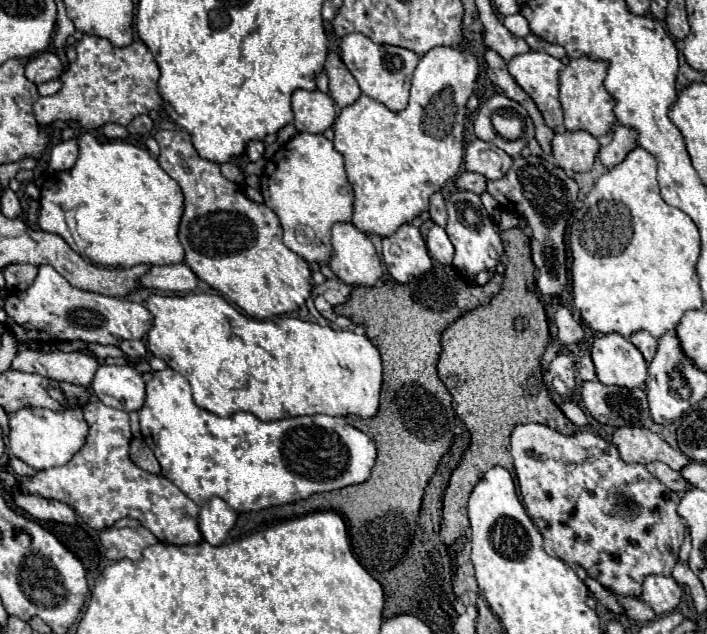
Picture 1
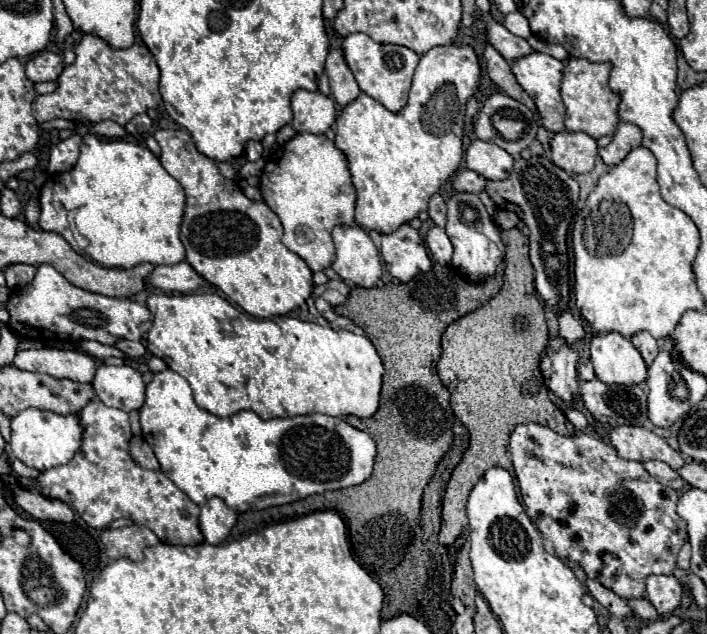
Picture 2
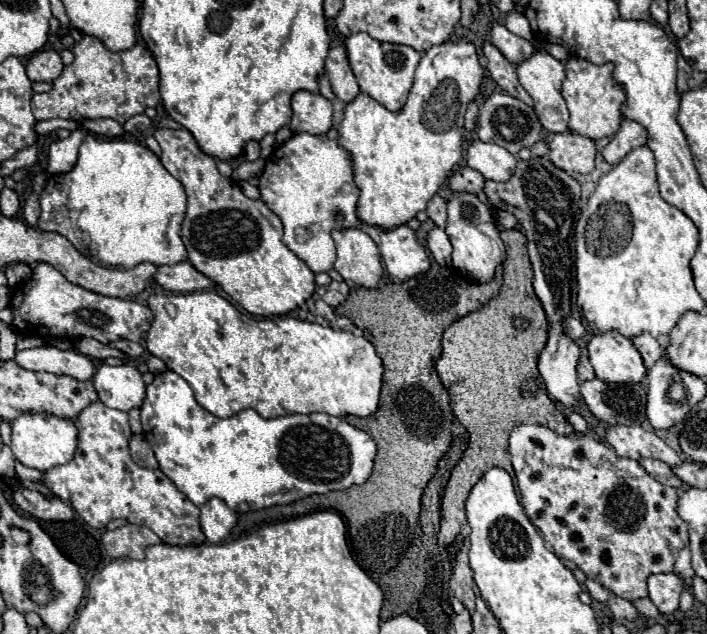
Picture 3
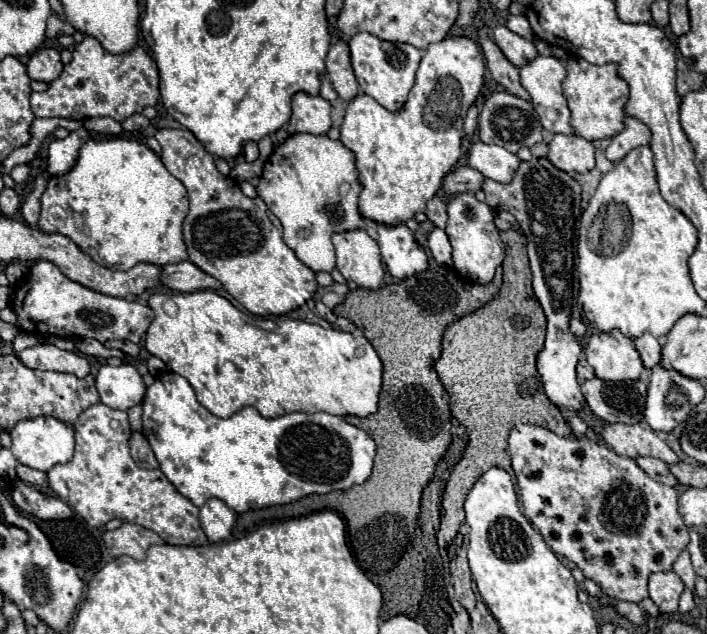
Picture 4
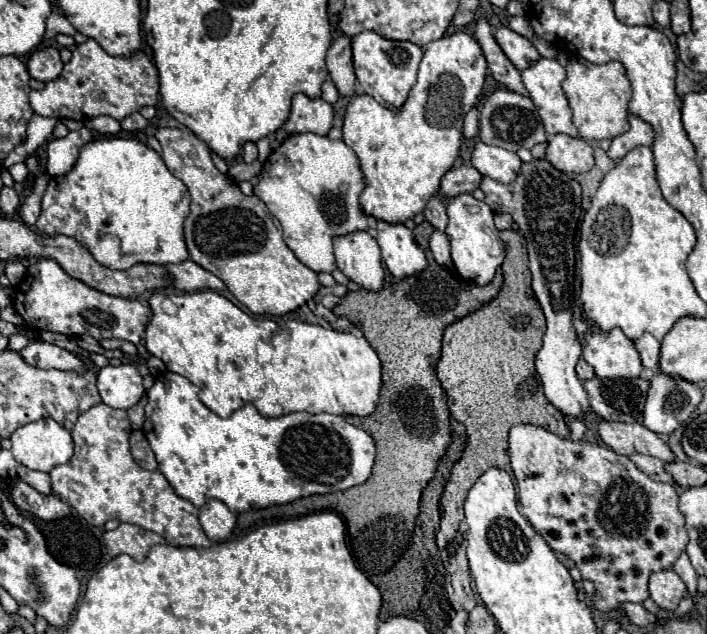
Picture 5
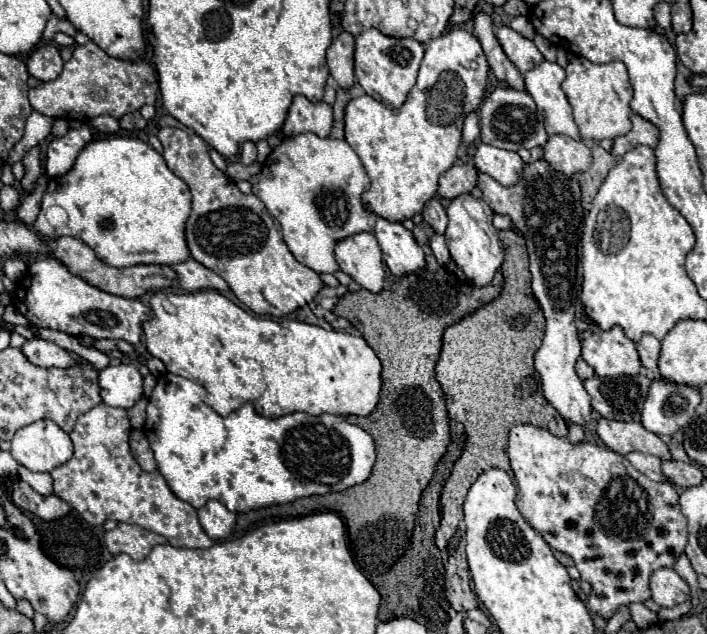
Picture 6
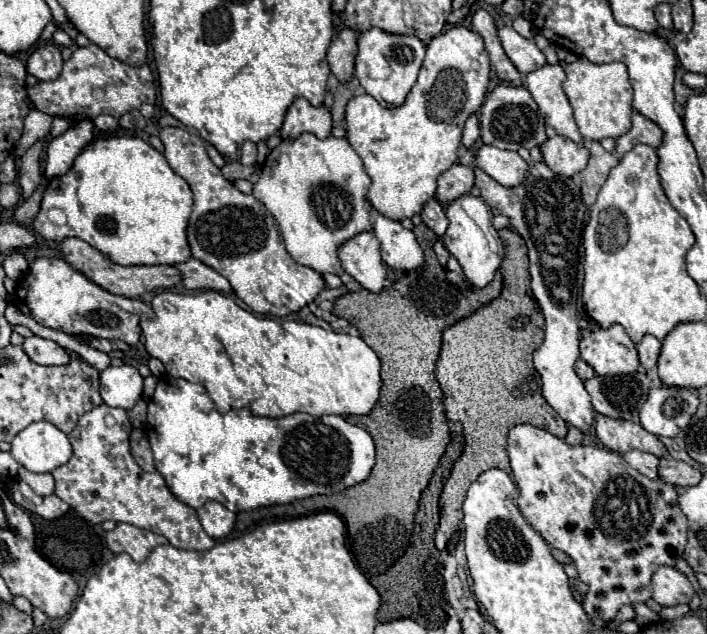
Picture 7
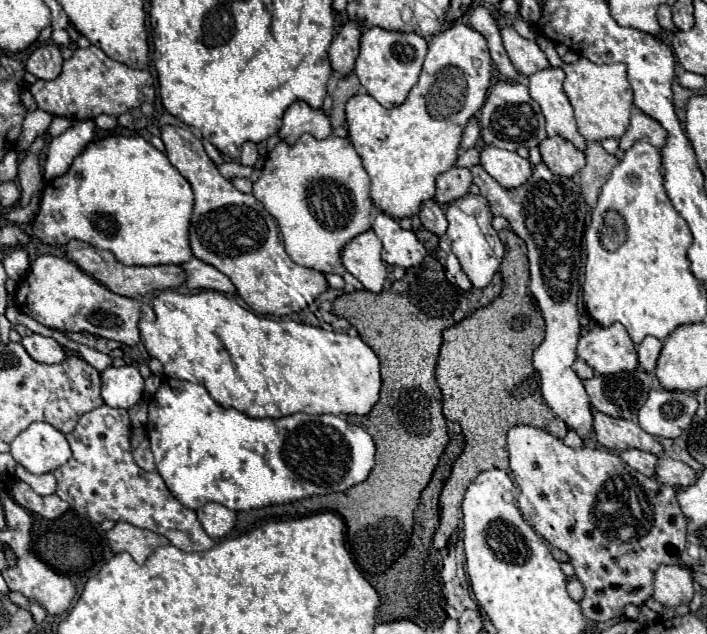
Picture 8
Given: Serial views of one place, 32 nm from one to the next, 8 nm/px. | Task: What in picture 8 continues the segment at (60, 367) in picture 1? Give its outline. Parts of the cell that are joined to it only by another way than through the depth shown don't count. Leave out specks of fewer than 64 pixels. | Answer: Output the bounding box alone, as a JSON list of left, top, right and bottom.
[22,334,66,364]

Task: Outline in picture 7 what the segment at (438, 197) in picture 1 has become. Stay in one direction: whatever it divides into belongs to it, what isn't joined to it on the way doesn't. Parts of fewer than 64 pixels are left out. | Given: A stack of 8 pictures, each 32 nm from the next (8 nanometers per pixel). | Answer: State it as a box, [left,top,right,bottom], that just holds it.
[420,198,448,236]

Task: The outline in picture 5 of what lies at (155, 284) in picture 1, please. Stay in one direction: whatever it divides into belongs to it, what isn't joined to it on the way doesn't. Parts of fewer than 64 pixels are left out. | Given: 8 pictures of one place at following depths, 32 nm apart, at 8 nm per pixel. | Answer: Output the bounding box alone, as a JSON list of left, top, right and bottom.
[168,260,226,292]

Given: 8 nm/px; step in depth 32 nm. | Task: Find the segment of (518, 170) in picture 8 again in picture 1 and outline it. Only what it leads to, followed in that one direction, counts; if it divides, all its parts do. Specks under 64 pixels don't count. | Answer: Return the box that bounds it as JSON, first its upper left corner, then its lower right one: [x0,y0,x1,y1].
[464,140,512,180]

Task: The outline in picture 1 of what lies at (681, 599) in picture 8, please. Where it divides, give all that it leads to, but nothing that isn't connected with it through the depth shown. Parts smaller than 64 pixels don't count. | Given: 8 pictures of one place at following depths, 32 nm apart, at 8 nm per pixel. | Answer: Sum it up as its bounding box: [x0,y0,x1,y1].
[640,576,682,616]

